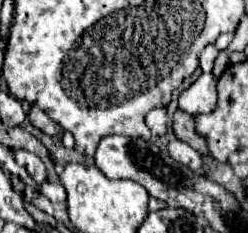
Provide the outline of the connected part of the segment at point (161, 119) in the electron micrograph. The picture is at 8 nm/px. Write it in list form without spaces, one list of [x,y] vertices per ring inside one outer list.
[[[164,107],[160,109],[152,109],[146,117],[146,125],[150,127],[150,131],[158,137],[166,135],[168,133],[168,111]]]

